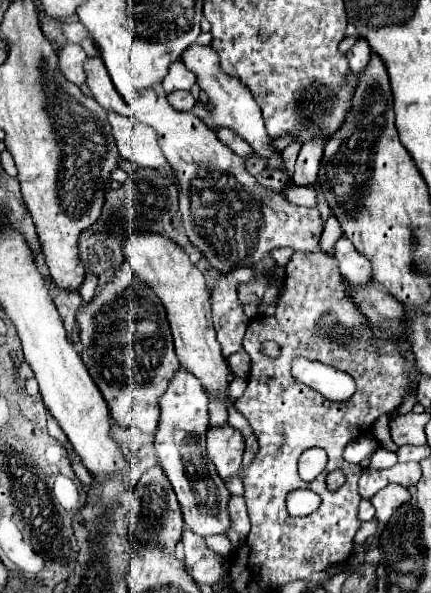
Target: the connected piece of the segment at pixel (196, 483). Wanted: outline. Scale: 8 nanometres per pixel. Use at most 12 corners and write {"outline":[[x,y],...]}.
{"outline":[[178,369],[160,397],[156,455],[184,523],[230,529],[206,457],[208,393]]}

